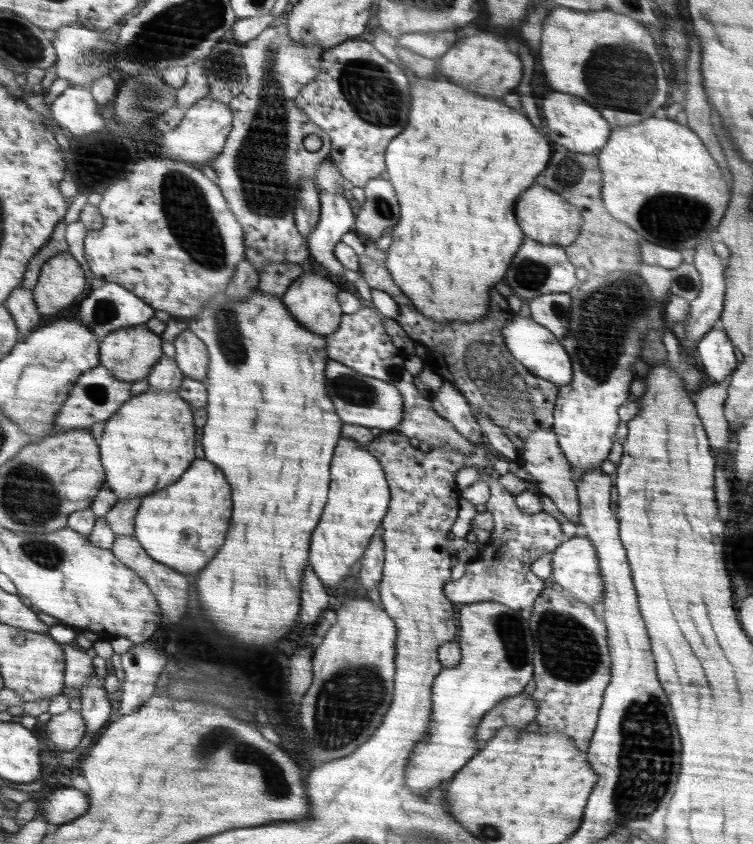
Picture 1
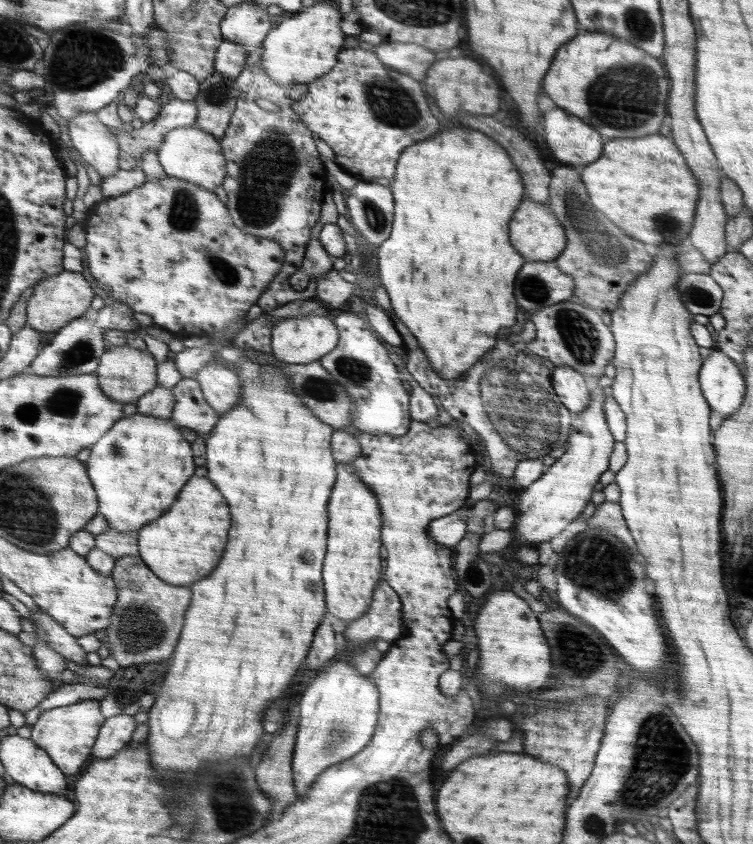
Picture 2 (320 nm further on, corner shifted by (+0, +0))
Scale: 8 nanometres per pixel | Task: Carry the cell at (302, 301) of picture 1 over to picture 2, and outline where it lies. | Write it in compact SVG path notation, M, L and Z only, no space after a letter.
M293 316L281 320L271 332L273 356L288 364L308 364L322 359L335 350L339 342L339 329L332 317Z

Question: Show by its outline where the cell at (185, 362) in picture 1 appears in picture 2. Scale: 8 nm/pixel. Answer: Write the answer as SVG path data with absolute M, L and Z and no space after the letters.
M214 360L204 365L194 378L199 382L205 401L222 416L230 412L243 395L240 376L232 368Z

